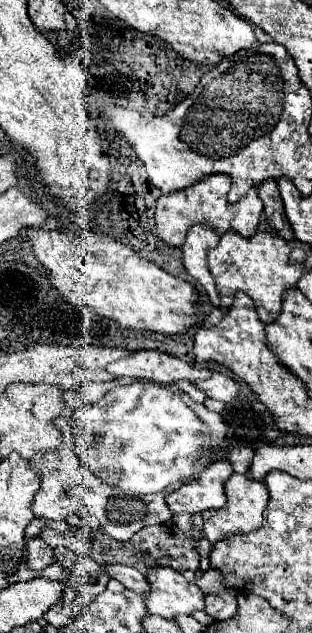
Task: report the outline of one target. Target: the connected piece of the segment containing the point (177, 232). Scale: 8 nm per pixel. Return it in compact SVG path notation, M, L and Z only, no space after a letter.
M212 173L212 177L202 177L200 181L196 181L196 185L190 185L188 189L162 195L156 203L156 213L154 213L158 237L170 247L182 247L186 231L194 223L208 223L220 235L228 229L238 231L244 237L254 235L262 213L262 201L258 197L258 189L250 189L248 195L238 203L228 201L228 191L230 191L230 177L222 173Z

